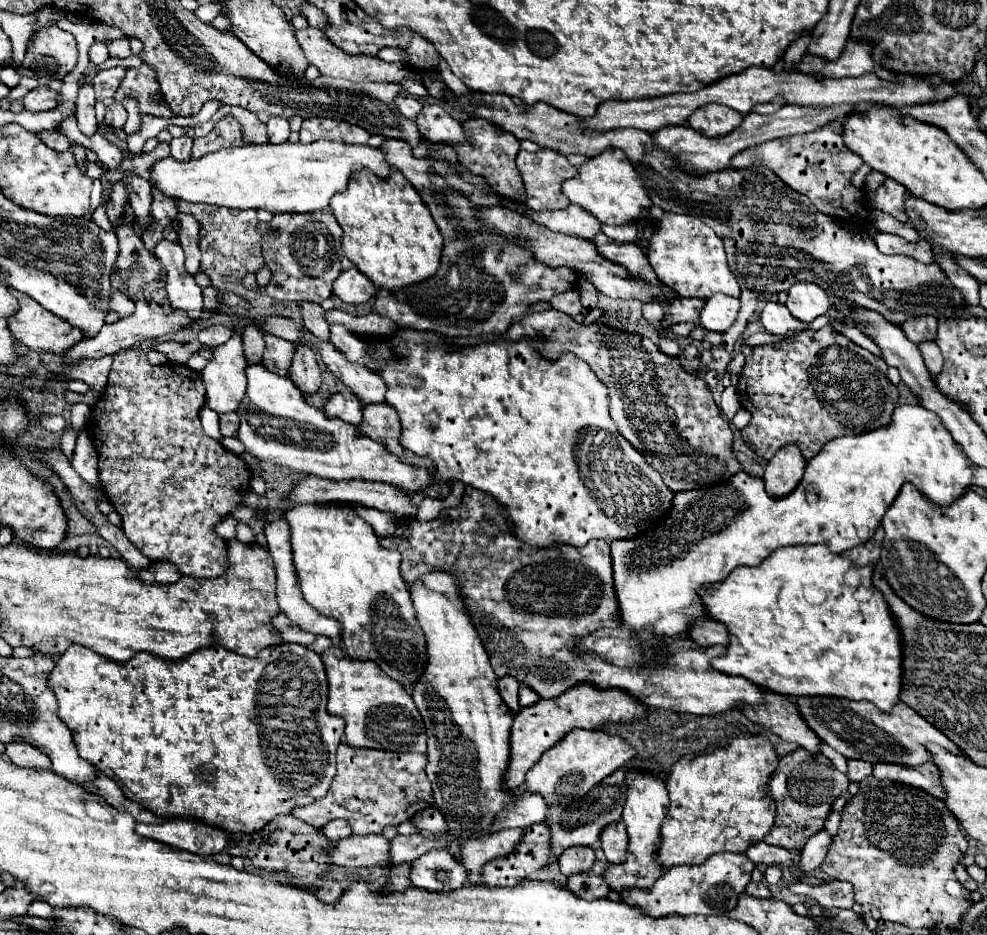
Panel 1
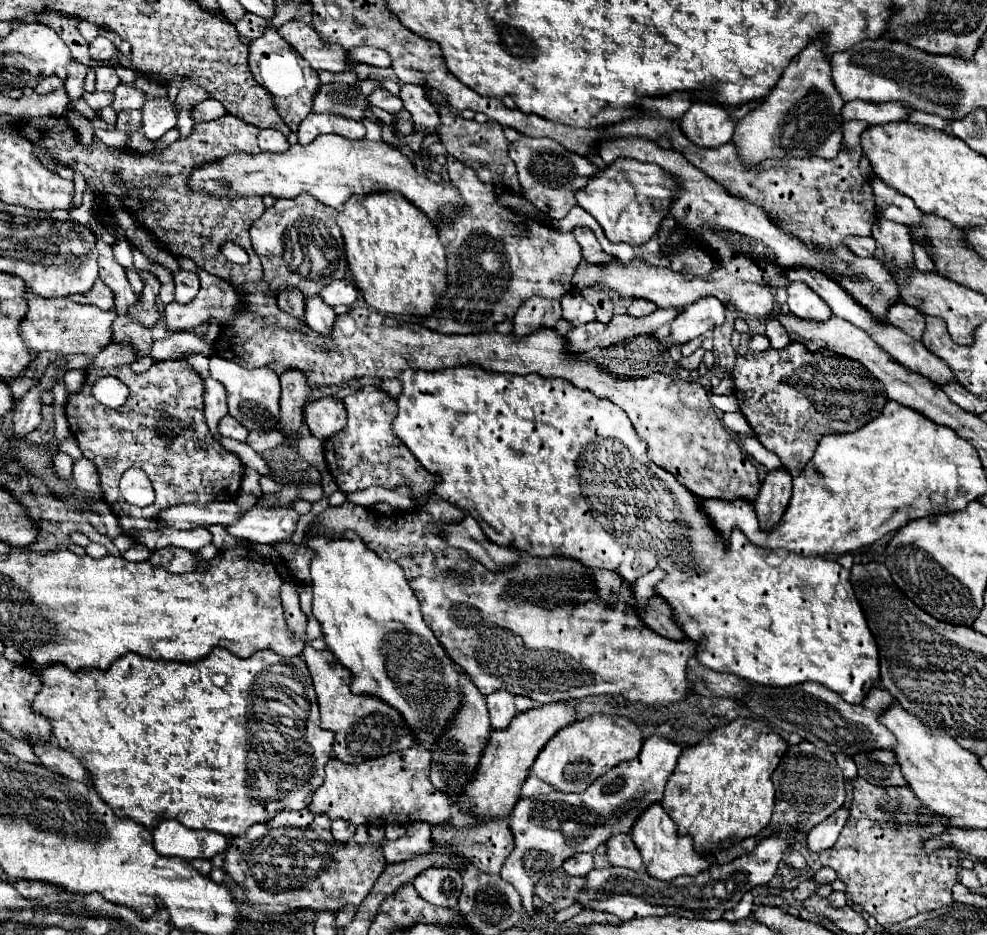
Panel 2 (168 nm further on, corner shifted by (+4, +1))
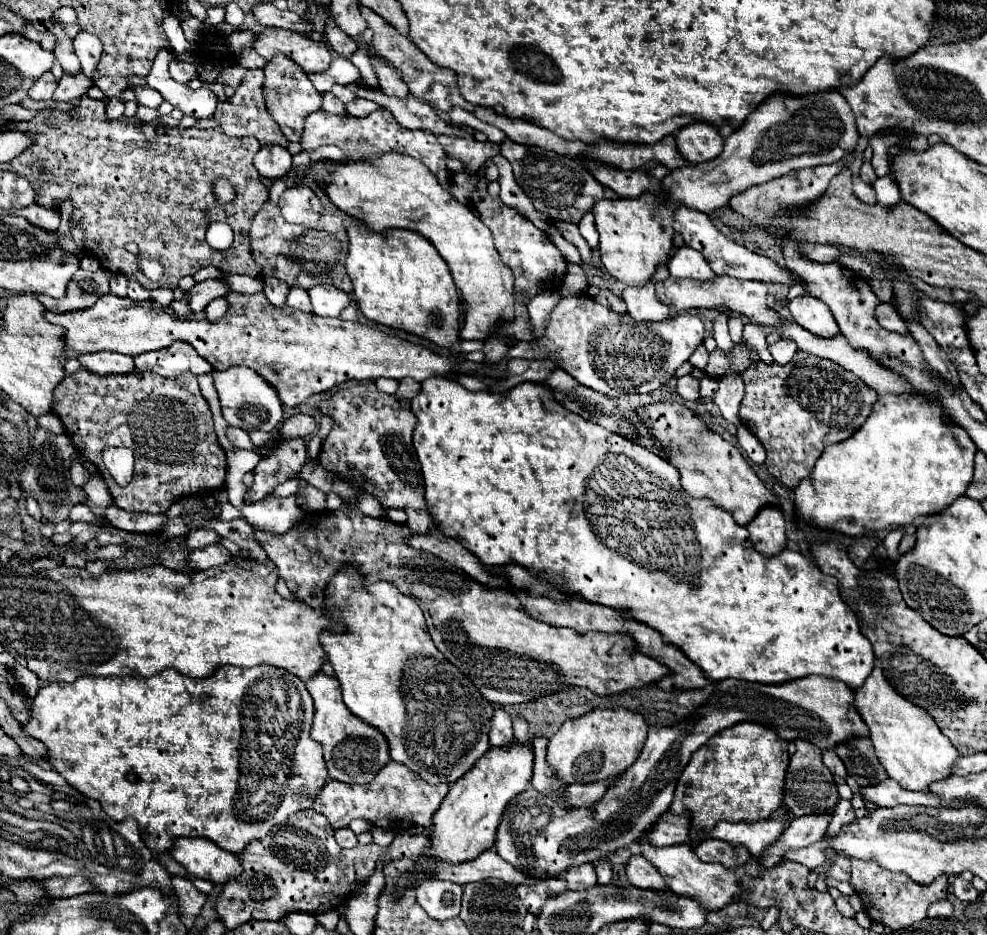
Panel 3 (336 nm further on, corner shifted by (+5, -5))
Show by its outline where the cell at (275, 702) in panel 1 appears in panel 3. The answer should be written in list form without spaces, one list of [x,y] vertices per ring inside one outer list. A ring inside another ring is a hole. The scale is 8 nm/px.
[[[225,664],[225,666],[219,666],[219,670],[215,670],[211,676],[201,678],[201,680],[195,680],[195,678],[189,678],[189,676],[185,678],[185,674],[179,674],[177,670],[167,668],[167,670],[159,672],[157,676],[151,676],[151,678],[141,678],[141,676],[107,676],[107,678],[101,678],[101,676],[81,676],[81,678],[77,678],[77,680],[71,682],[71,684],[69,684],[69,682],[53,682],[53,684],[43,686],[43,688],[37,692],[37,696],[33,698],[31,722],[29,722],[27,726],[23,726],[23,730],[25,730],[29,736],[39,738],[39,740],[47,746],[47,750],[49,750],[47,756],[51,758],[49,762],[53,764],[53,768],[55,768],[75,790],[79,790],[81,794],[85,794],[85,796],[89,796],[89,798],[99,800],[101,806],[103,806],[103,810],[105,810],[113,820],[123,822],[125,818],[135,818],[137,824],[139,824],[139,830],[141,830],[141,836],[143,836],[145,844],[147,844],[153,852],[167,852],[167,850],[171,848],[173,836],[189,836],[189,838],[207,838],[207,840],[215,842],[217,846],[221,846],[223,850],[235,854],[235,852],[243,850],[253,838],[265,838],[265,834],[267,834],[273,826],[281,826],[281,824],[289,822],[289,818],[291,818],[295,812],[299,812],[299,810],[309,810],[311,804],[313,804],[313,798],[317,796],[317,790],[327,782],[327,768],[325,768],[321,744],[315,742],[315,740],[309,736],[309,732],[311,732],[311,722],[313,722],[313,712],[315,712],[315,708],[313,708],[313,698],[311,698],[311,694],[307,692],[305,682],[303,682],[299,676],[291,674],[289,670],[283,670],[283,668],[277,668],[277,666],[271,666],[271,664],[259,664],[259,666],[253,666],[253,668],[235,668],[235,666]]]

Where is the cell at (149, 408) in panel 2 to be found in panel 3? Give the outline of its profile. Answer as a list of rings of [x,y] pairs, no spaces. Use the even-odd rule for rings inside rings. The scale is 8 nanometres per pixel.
[[[79,368],[73,376],[63,378],[53,390],[53,412],[61,418],[75,450],[97,466],[99,474],[109,486],[113,502],[133,514],[155,514],[165,512],[181,496],[213,494],[225,486],[225,452],[219,446],[213,430],[213,416],[207,400],[199,390],[197,376],[187,372],[179,378],[163,378],[149,372],[131,372],[131,374],[109,374],[99,378],[97,374]],[[105,446],[123,446],[131,448],[135,454],[135,474],[127,486],[119,486],[107,472],[101,452]]]

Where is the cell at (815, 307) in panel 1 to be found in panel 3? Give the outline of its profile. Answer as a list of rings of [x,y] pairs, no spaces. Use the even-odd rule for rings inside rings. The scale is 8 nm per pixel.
[[[809,294],[789,300],[789,310],[797,324],[801,324],[805,330],[811,330],[813,334],[817,334],[821,338],[831,338],[831,336],[839,334],[839,326],[835,322],[833,314],[829,314],[827,306],[821,300],[813,298]]]

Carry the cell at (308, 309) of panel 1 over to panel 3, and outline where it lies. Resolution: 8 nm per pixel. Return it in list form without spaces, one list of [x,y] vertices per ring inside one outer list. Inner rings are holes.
[[[267,278],[265,280],[265,296],[273,306],[285,306],[287,304],[287,294],[289,294],[289,286],[277,278]]]

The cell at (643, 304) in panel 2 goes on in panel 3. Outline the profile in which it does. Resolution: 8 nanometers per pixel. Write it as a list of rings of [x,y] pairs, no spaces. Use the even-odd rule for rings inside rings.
[[[659,266],[657,272],[653,274],[653,280],[645,282],[643,286],[627,286],[623,290],[623,302],[627,304],[627,312],[633,320],[667,320],[669,318],[669,310],[665,310],[665,306],[661,302],[657,302],[655,296],[655,284],[659,278],[667,278],[669,270],[667,266]]]

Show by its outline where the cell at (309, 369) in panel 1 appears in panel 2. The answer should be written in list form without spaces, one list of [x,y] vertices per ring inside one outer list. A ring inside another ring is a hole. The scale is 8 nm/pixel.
[[[288,370],[280,376],[282,398],[280,398],[280,418],[278,430],[286,438],[294,438],[302,426],[302,408],[310,394],[306,376],[298,370]]]

